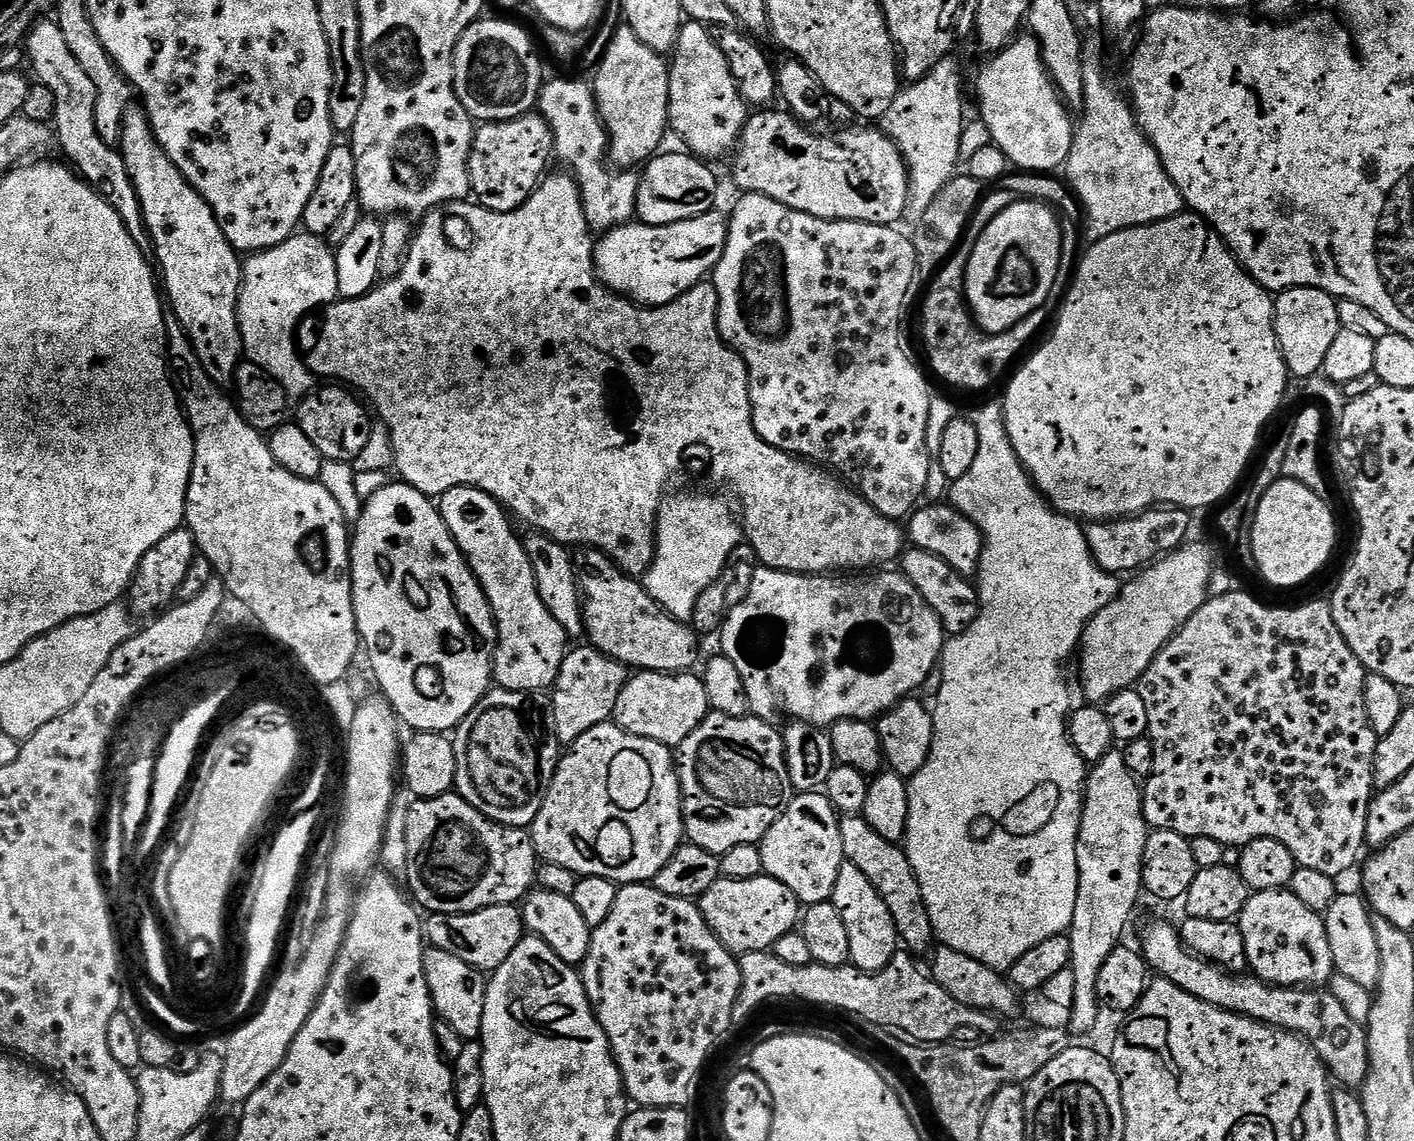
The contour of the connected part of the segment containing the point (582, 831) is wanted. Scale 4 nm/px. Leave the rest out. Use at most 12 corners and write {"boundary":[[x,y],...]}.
{"boundary":[[614,722],[561,755],[541,861],[655,881],[686,836],[673,749]]}

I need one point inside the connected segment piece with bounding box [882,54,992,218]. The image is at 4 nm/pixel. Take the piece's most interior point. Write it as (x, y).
(926, 120)

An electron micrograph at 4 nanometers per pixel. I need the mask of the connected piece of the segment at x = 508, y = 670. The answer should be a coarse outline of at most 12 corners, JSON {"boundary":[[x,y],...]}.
{"boundary":[[481,488],[440,516],[496,619],[493,681],[540,694],[570,637],[524,540]]}

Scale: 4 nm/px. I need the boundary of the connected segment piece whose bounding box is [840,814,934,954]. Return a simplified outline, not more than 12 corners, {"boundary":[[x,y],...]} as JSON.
{"boundary":[[841,815],[845,861],[878,890],[900,944],[933,947],[922,886],[900,844]]}

